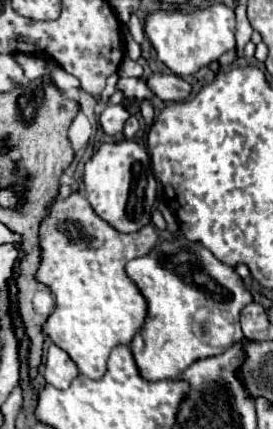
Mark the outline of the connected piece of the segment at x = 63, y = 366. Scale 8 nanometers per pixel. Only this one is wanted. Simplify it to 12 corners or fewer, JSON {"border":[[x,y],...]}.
{"border":[[63,349],[47,351],[45,379],[67,389],[79,375],[77,365]]}

